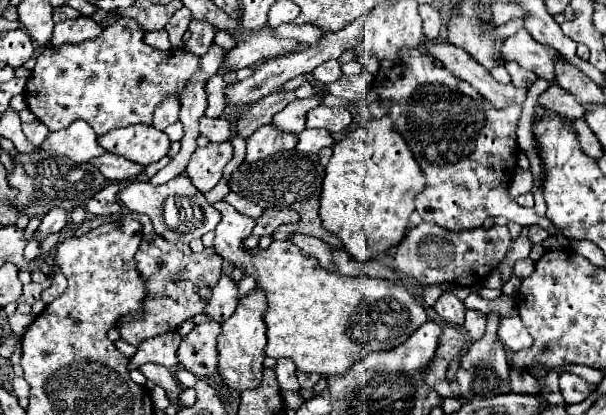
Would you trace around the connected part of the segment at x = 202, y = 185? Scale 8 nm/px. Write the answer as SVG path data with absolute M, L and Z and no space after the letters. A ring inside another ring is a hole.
M229 141L207 143L205 147L195 149L191 161L187 163L185 175L201 193L207 193L221 181L223 167L231 161L231 157L233 147Z

